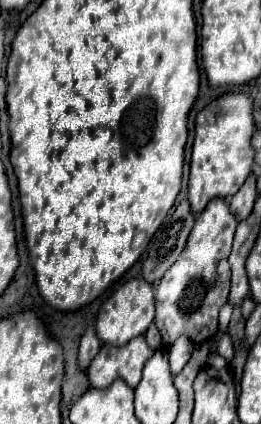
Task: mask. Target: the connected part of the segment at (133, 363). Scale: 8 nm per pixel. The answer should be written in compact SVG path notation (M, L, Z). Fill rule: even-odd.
M143 336L133 338L123 348L103 344L87 370L89 382L93 388L107 388L117 378L121 378L127 382L129 388L135 388L139 384L145 362L153 354L155 350L149 348Z

